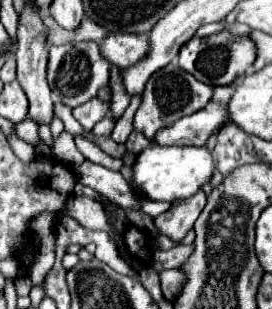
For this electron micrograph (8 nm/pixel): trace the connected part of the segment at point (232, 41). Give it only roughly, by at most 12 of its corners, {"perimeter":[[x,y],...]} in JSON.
{"perimeter":[[232,32],[194,36],[178,66],[210,86],[228,86],[256,48]]}

